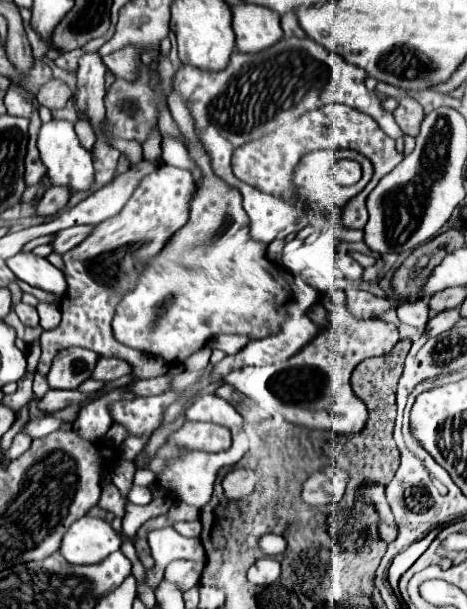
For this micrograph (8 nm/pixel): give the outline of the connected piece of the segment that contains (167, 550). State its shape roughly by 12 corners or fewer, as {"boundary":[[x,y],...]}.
{"boundary":[[173,527],[149,533],[155,567],[143,583],[155,589],[165,567],[175,559],[205,559],[197,537],[179,535]]}

